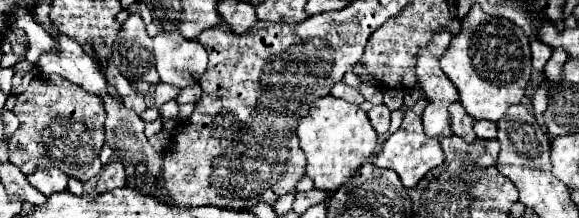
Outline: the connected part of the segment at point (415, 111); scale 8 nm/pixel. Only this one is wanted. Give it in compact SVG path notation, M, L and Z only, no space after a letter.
M423 96L423 98L417 100L417 104L415 104L413 108L409 108L409 110L405 112L405 118L403 118L401 128L399 128L395 134L391 134L391 136L387 138L387 142L383 144L381 154L377 154L377 156L373 158L373 164L375 164L375 166L395 170L395 172L399 174L399 178L401 178L401 182L403 182L405 188L413 188L431 168L441 166L441 162L443 162L443 158L445 158L439 140L427 138L425 132L423 132L423 126L421 126L421 112L423 112L425 104L427 104L427 98Z

